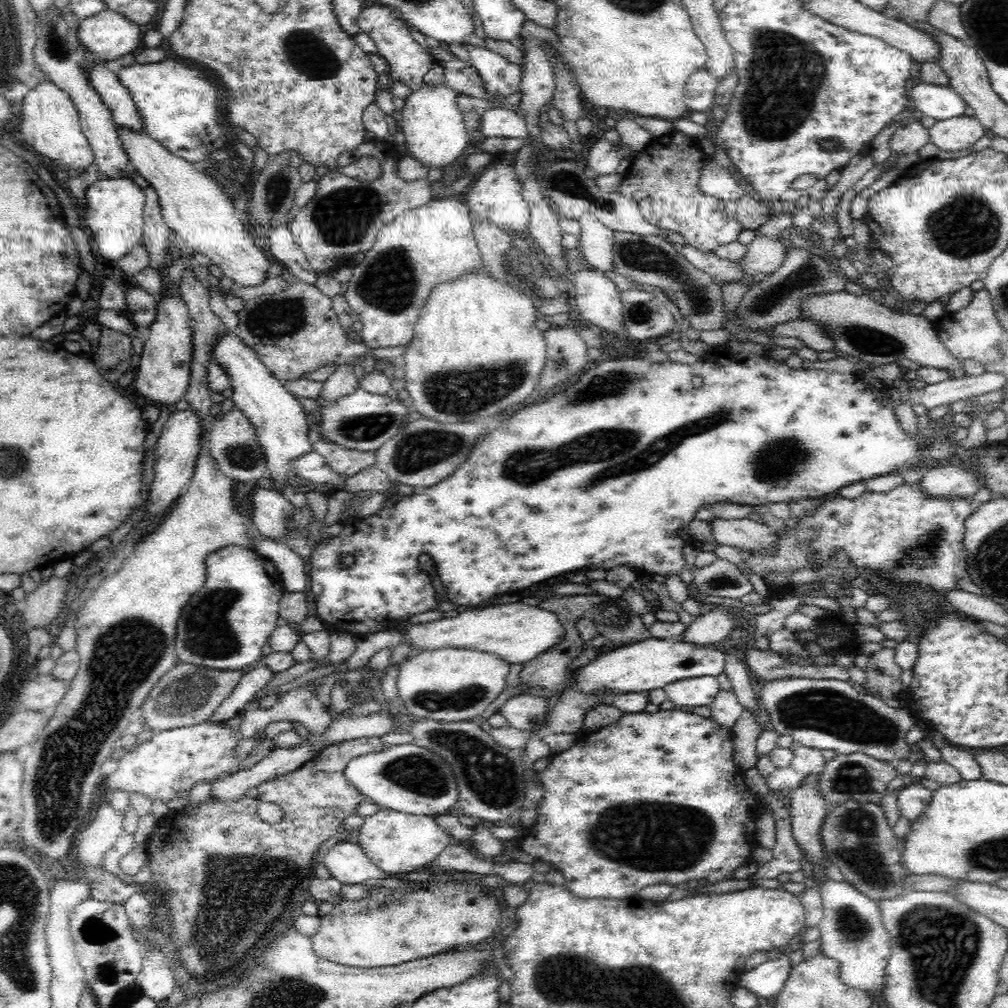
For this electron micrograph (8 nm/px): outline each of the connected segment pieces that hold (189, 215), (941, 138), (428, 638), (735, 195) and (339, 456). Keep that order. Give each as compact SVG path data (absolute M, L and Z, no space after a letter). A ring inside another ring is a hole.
M117 125L120 143L126 151L133 170L154 189L161 215L172 235L194 252L202 253L219 266L236 287L254 288L266 282L266 271L272 265L270 255L256 247L254 239L245 230L242 220L233 208L231 199L199 166L170 153L164 145L146 133L132 131Z
M956 116L936 121L929 128L929 142L944 152L972 148L984 136L983 126L972 116Z
M520 601L484 608L472 608L456 617L442 617L434 622L409 626L402 633L412 650L434 651L442 648L471 649L492 653L512 664L524 664L554 648L564 640L564 627L554 612L525 605Z
M705 158L699 186L705 196L718 198L724 202L734 203L738 198L747 196L738 186L731 172L720 167L711 158Z
M321 438L311 441L311 446L324 457L334 472L339 472L342 476L352 476L375 463L373 451L348 450Z

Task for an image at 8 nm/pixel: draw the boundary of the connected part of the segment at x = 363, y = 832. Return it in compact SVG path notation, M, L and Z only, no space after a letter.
M384 807L364 817L357 839L367 857L386 874L408 873L420 869L433 861L448 844L461 844L436 823L435 817L396 812Z

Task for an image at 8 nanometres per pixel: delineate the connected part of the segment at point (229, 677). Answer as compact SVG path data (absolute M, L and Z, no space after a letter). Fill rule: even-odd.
M178 662L157 680L156 686L151 689L141 704L145 728L151 728L159 733L172 728L203 723L232 695L240 678L242 678L240 670L217 670Z

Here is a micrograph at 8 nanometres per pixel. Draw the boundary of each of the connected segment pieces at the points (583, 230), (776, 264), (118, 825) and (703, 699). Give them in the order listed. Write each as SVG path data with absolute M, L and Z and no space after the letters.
M590 213L584 214L577 223L580 229L578 249L583 252L588 264L594 270L613 271L611 246L614 231L594 219Z
M751 235L745 244L746 252L744 258L737 261L746 277L751 281L775 274L783 263L788 248L788 238L772 240L765 236Z
M104 802L90 826L82 832L78 844L78 858L84 868L101 868L100 862L116 842L116 832L122 830L122 816Z
M700 676L668 684L663 690L667 698L678 707L708 707L720 692L720 685L714 676Z

